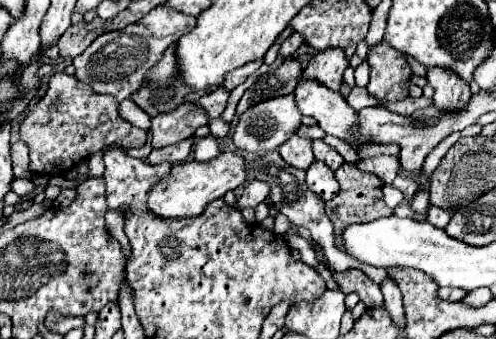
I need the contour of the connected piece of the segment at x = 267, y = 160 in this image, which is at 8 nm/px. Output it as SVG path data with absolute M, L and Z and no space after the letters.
M267 152L267 154L261 154L261 156L257 156L253 160L251 174L253 174L255 180L263 180L263 182L271 184L271 200L273 200L273 204L289 218L291 224L303 226L303 228L307 228L311 232L311 238L323 246L327 262L333 266L335 272L343 272L343 270L349 270L349 268L360 269L379 285L385 278L390 278L385 269L378 269L358 260L351 260L351 256L347 256L345 252L335 248L335 244L333 244L333 224L331 224L329 216L325 214L325 202L319 200L319 196L315 196L315 192L311 192L307 188L303 170L293 168L287 162L283 162L277 152Z

